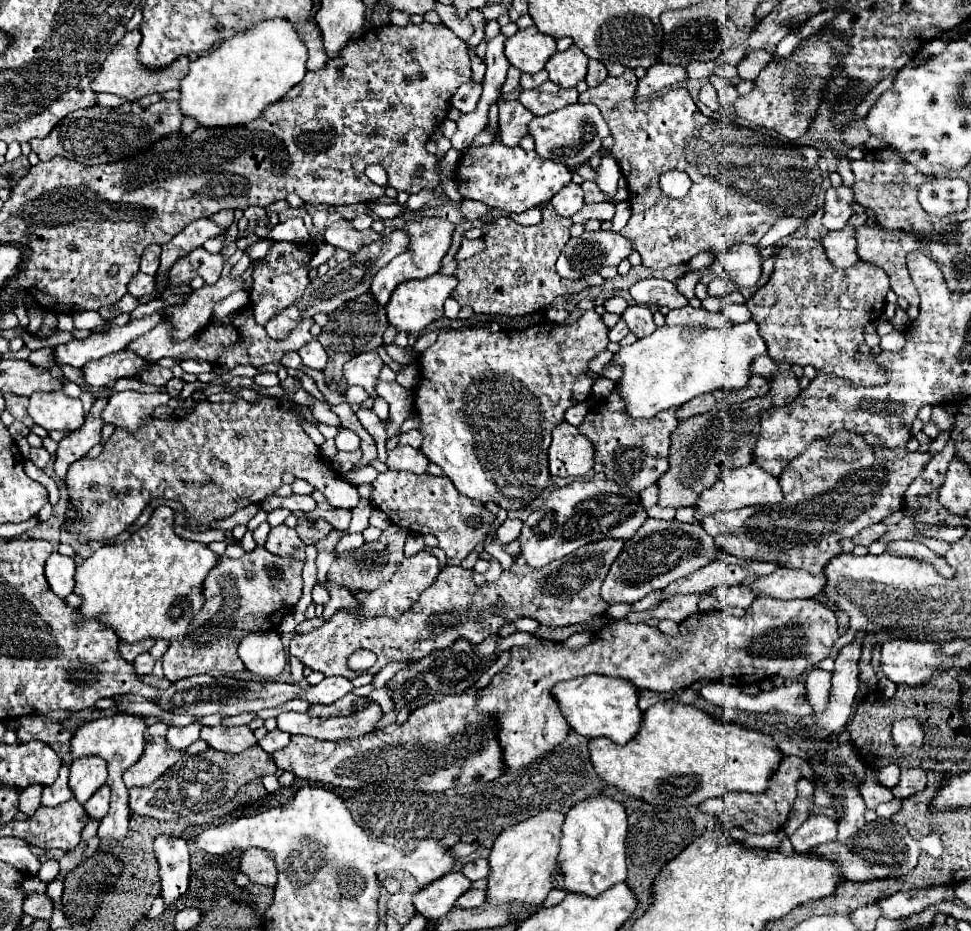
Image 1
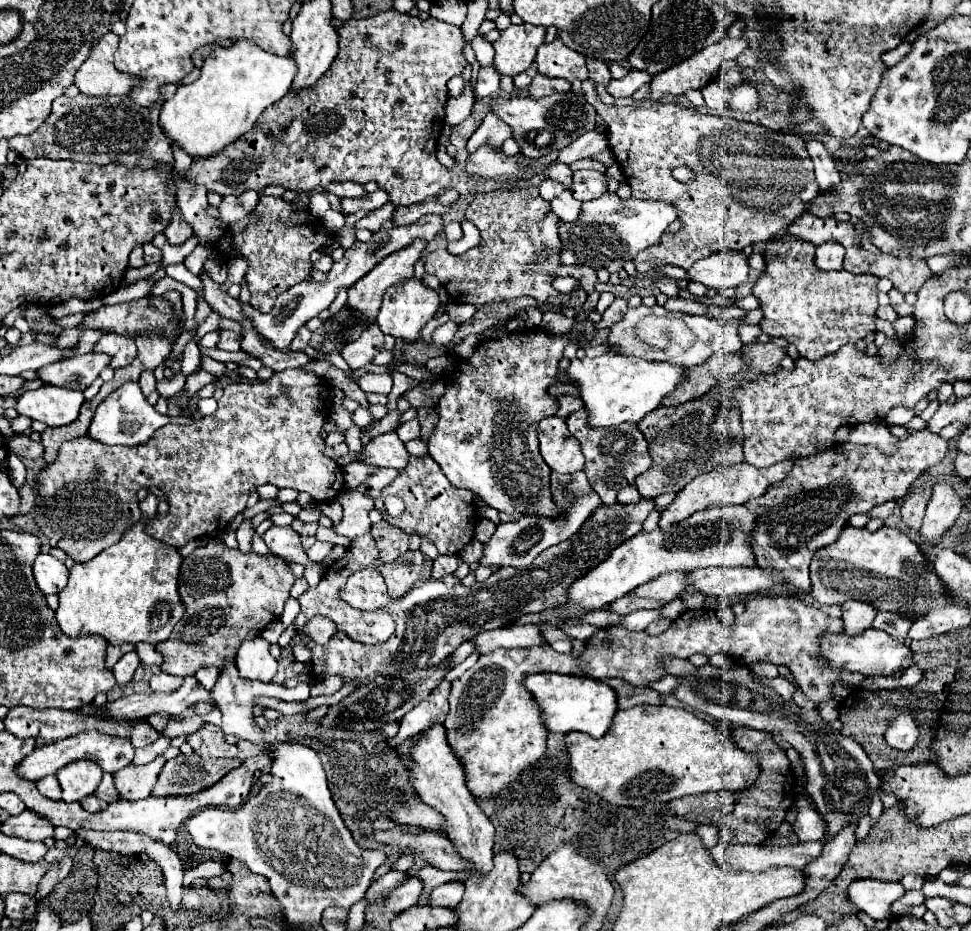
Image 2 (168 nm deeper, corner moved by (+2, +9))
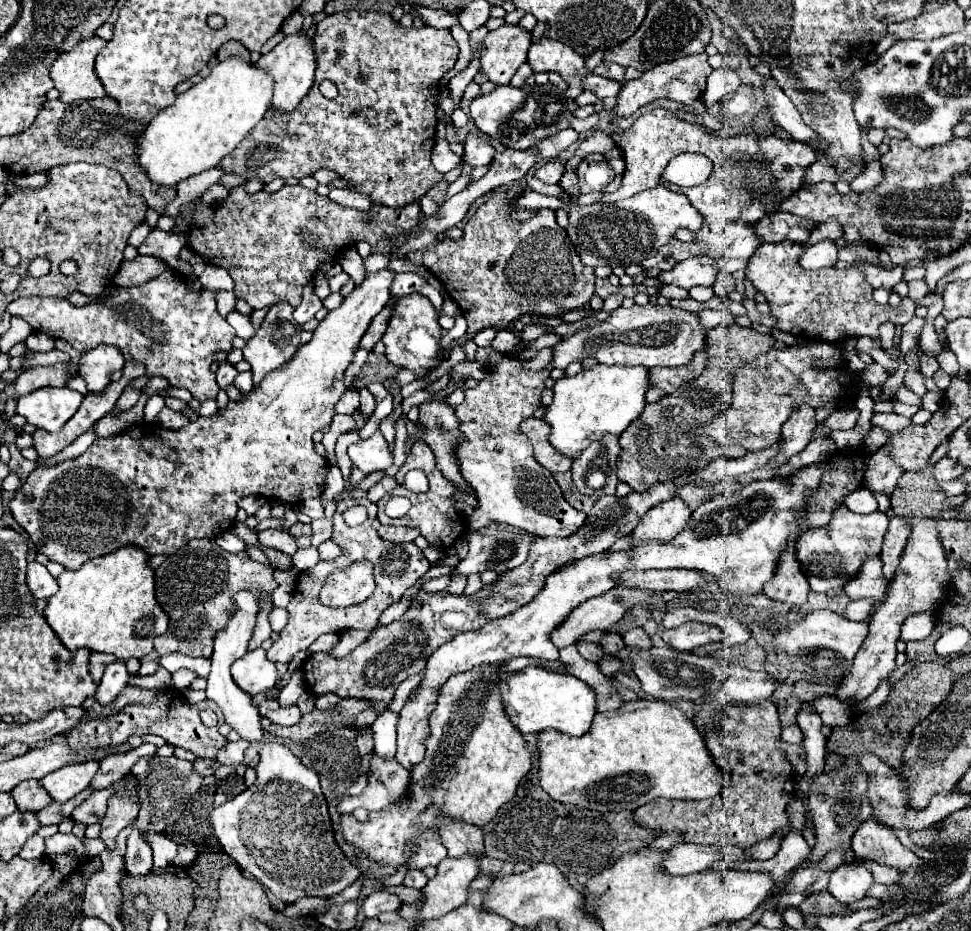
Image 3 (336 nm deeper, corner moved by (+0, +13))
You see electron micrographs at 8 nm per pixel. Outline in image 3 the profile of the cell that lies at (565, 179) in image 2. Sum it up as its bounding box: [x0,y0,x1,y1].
[560,170,580,198]

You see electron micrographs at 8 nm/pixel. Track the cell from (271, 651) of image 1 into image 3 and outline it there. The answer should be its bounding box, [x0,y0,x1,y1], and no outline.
[232,648,278,696]

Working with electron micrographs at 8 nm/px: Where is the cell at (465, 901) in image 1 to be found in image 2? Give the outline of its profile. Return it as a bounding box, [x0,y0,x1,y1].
[428,882,464,908]

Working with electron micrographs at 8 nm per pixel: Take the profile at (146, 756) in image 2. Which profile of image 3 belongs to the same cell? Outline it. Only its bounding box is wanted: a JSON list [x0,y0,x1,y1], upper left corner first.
[90,744,156,788]

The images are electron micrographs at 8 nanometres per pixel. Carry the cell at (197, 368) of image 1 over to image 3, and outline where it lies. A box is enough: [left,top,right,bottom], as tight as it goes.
[216,362,238,388]

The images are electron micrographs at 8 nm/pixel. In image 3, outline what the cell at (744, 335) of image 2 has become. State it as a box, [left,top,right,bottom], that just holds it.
[698,309,734,330]

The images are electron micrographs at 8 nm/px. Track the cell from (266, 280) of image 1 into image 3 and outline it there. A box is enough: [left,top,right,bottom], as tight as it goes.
[174,184,420,308]

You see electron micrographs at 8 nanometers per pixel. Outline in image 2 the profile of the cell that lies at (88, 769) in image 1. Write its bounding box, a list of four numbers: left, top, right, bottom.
[56,760,102,802]

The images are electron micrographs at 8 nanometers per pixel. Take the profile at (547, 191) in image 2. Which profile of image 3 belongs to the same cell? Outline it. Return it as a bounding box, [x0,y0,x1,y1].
[534,160,564,184]

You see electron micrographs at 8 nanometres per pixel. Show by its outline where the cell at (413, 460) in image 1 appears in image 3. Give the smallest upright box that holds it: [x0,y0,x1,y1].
[348,430,394,476]

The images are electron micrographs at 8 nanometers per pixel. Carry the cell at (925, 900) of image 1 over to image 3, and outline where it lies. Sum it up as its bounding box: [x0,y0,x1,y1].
[828,858,874,904]

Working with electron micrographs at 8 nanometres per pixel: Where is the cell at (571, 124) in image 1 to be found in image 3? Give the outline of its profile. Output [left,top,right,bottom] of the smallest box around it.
[470,84,576,150]

